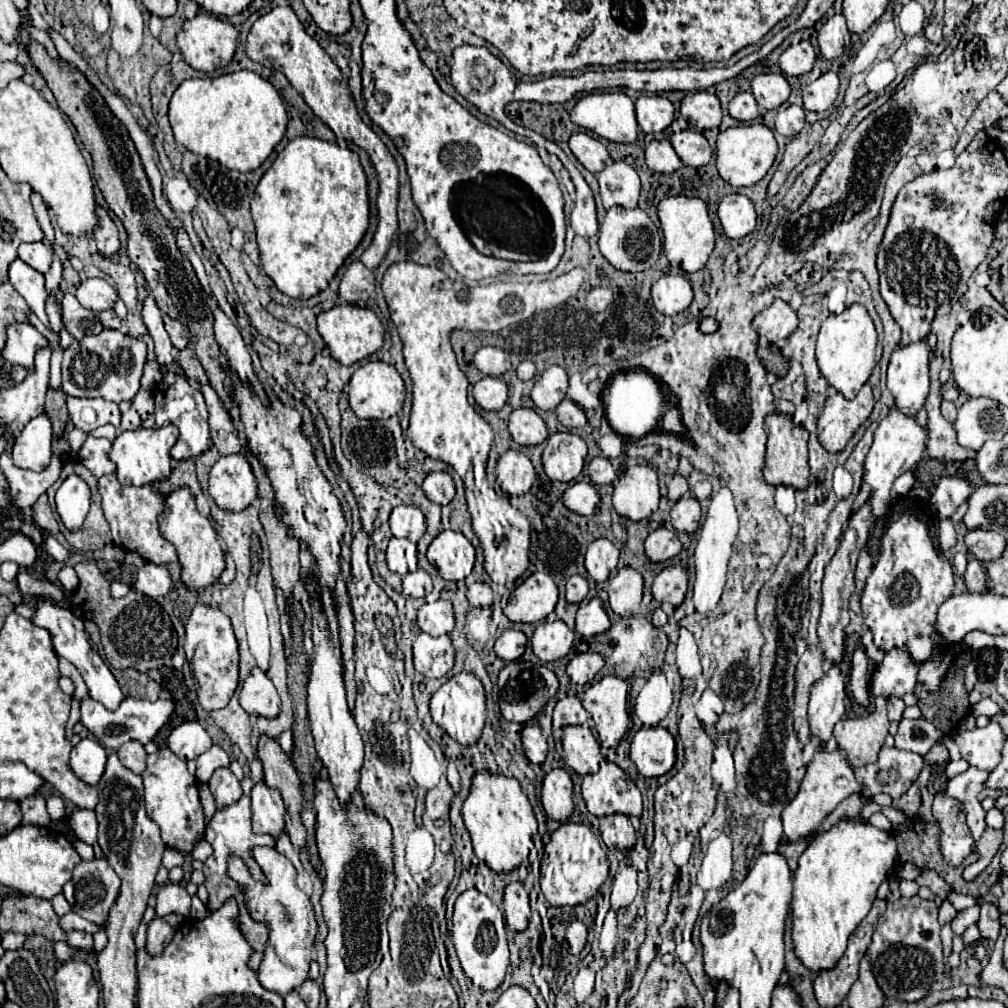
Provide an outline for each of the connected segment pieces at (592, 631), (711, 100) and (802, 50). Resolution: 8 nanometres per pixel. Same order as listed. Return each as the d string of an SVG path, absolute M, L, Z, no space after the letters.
M599 597L583 601L579 605L577 611L577 621L575 621L575 629L577 633L591 637L591 635L599 635L603 631L607 631L611 627L611 621L603 609L603 601Z
M697 91L687 93L681 101L681 117L695 125L699 131L715 129L721 123L721 103L715 93L709 91Z
M801 41L797 45L787 47L779 57L779 67L785 75L799 77L803 73L809 73L815 63L815 49L809 41Z

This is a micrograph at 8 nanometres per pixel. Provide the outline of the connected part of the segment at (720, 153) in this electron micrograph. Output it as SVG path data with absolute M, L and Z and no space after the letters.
M737 125L717 137L717 171L733 187L755 185L771 169L777 155L777 141L767 125Z

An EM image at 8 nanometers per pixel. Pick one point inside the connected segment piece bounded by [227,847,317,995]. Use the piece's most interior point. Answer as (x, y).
(279, 904)

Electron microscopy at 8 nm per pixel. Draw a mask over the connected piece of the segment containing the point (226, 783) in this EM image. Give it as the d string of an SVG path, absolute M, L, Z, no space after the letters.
M229 767L217 769L217 771L211 775L211 779L209 779L209 789L211 789L211 793L215 795L217 809L237 803L237 801L241 799L241 795L243 795L239 781L237 781L237 777L231 773Z

